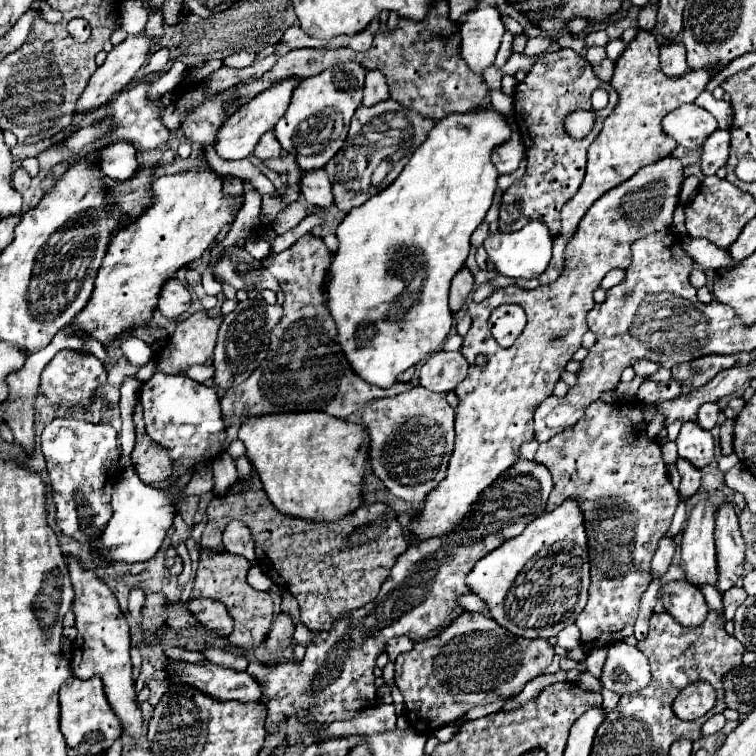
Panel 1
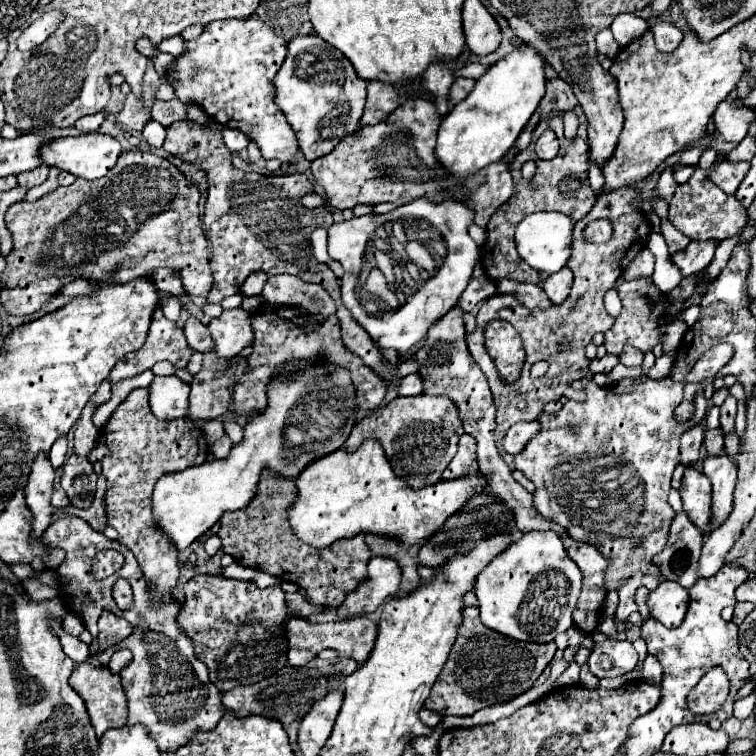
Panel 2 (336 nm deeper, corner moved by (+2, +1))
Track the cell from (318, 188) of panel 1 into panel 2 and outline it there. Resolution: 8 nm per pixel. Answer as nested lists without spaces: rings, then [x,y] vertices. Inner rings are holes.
[[[250,17],[244,21],[212,21],[200,39],[186,43],[186,53],[178,57],[172,87],[182,103],[200,105],[220,125],[230,125],[246,133],[262,151],[266,161],[292,161],[300,151],[296,133],[276,105],[274,77],[284,63],[288,43],[264,21]]]

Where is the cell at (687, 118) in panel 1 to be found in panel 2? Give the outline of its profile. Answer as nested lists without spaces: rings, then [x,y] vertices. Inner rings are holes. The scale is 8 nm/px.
[[[720,103],[712,115],[714,133],[730,143],[740,143],[748,133],[748,123],[752,121],[750,109],[732,109],[728,103]]]

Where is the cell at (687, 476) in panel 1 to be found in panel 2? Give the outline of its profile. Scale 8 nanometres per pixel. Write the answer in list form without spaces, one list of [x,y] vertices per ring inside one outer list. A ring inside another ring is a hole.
[[[678,511],[670,525],[668,545],[654,557],[664,579],[676,581],[684,587],[692,587],[700,579],[696,577],[696,569],[702,543],[704,535],[700,533],[700,529],[692,525],[688,513]]]

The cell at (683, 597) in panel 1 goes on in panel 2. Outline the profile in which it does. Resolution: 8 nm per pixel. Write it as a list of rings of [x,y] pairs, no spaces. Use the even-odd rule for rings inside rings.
[[[660,581],[660,585],[648,595],[650,615],[664,627],[680,627],[688,609],[688,589],[676,585],[676,581]]]

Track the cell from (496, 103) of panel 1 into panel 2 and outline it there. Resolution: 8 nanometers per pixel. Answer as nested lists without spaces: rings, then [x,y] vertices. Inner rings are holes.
[[[464,77],[456,79],[454,85],[450,87],[450,101],[452,101],[452,105],[456,105],[458,101],[462,101],[466,97],[466,93],[472,91],[474,85],[476,85],[476,79],[464,79]]]

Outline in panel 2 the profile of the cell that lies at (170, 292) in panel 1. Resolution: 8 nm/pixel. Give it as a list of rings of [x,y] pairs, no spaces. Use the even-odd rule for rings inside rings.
[[[188,317],[186,325],[184,325],[184,333],[186,333],[188,345],[194,351],[206,353],[206,351],[212,349],[212,337],[208,333],[208,327],[204,323],[200,323],[196,317]]]

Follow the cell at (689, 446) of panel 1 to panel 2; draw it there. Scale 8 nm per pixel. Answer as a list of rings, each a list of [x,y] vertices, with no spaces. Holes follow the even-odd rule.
[[[686,465],[682,485],[680,485],[680,495],[684,503],[684,511],[692,521],[702,529],[702,533],[710,533],[710,479],[700,473],[694,465]]]

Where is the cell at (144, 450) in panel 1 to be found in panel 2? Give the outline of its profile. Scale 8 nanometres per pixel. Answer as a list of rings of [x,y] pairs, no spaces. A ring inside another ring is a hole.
[[[134,389],[112,413],[112,417],[100,429],[96,447],[88,453],[88,459],[100,461],[104,477],[108,481],[106,491],[106,515],[108,525],[118,531],[120,543],[124,543],[140,563],[140,569],[148,583],[160,593],[170,593],[178,581],[178,551],[162,533],[156,533],[150,515],[150,495],[156,479],[168,471],[184,471],[196,465],[196,457],[202,451],[206,459],[204,433],[194,427],[192,419],[158,421],[148,407],[148,389]]]

